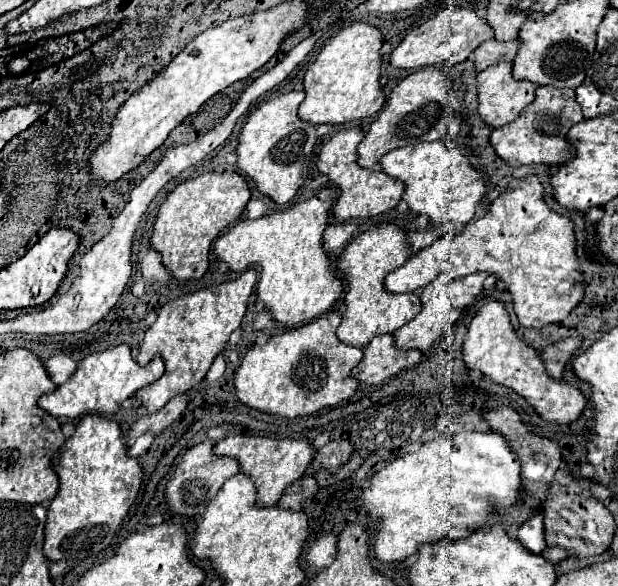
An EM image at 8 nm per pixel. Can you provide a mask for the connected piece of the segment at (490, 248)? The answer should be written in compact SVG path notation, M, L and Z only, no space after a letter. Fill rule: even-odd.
M529 175L523 179L513 181L491 205L489 211L477 219L469 221L459 233L447 233L433 241L429 247L421 249L415 253L405 265L395 269L393 273L387 275L385 279L385 289L393 293L403 293L403 291L415 291L425 285L429 285L437 275L451 271L455 277L463 277L475 271L487 271L497 275L499 279L505 281L509 293L513 295L515 303L515 313L519 317L519 323L523 327L535 327L541 329L543 325L549 323L559 323L563 321L581 301L585 295L585 275L579 269L579 259L577 259L577 239L573 231L573 221L565 215L555 213L549 209L545 203L545 189L539 181L537 175Z

